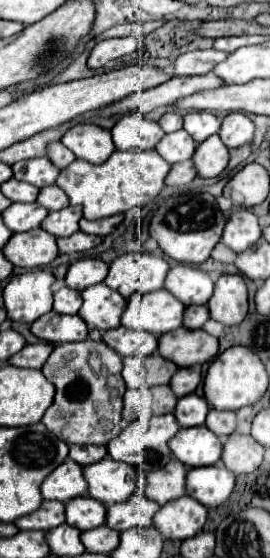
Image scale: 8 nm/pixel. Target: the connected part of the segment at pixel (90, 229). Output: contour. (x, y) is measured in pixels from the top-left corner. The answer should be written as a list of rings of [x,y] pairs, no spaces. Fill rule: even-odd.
[[[111,215],[111,217],[105,217],[105,219],[99,219],[99,221],[87,221],[87,219],[81,219],[79,221],[79,227],[83,233],[91,233],[91,235],[99,235],[99,237],[105,237],[109,233],[113,233],[113,229],[123,221],[123,215]]]

